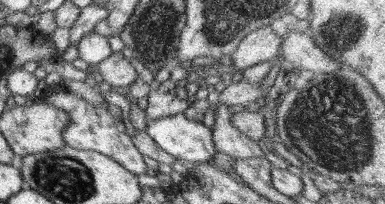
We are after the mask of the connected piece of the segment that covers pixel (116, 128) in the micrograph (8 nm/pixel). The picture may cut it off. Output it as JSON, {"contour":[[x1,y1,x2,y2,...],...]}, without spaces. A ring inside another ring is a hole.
{"contour":[[62,85,48,88,41,100,65,110,71,116,70,124,62,130,62,136,67,145,111,157,136,177,147,173,148,167,143,162,143,155,134,146,122,119,115,118,106,108,89,104,77,94,64,89]]}

